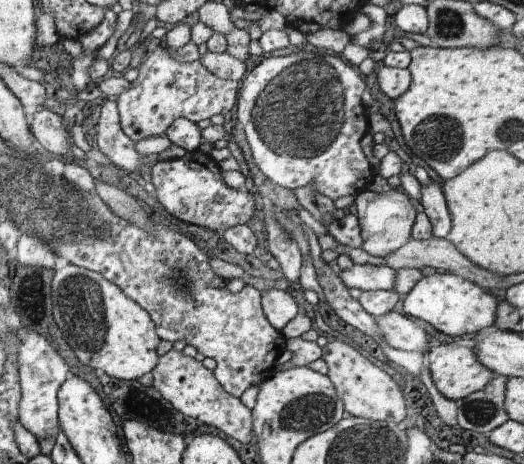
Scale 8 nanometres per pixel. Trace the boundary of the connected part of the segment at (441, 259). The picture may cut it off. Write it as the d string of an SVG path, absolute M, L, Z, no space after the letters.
M434 235L427 240L415 240L414 238L411 238L400 247L400 249L389 253L383 258L384 261L386 261L386 266L390 266L395 270L402 268L418 269L422 267L435 267L436 269L446 269L450 274L458 274L460 277L477 283L488 291L493 287L504 287L501 282L502 276L489 272L484 268L478 267L475 263L472 263L465 255L462 255L462 253L456 249L456 246L453 243L450 243L447 238L439 238Z

